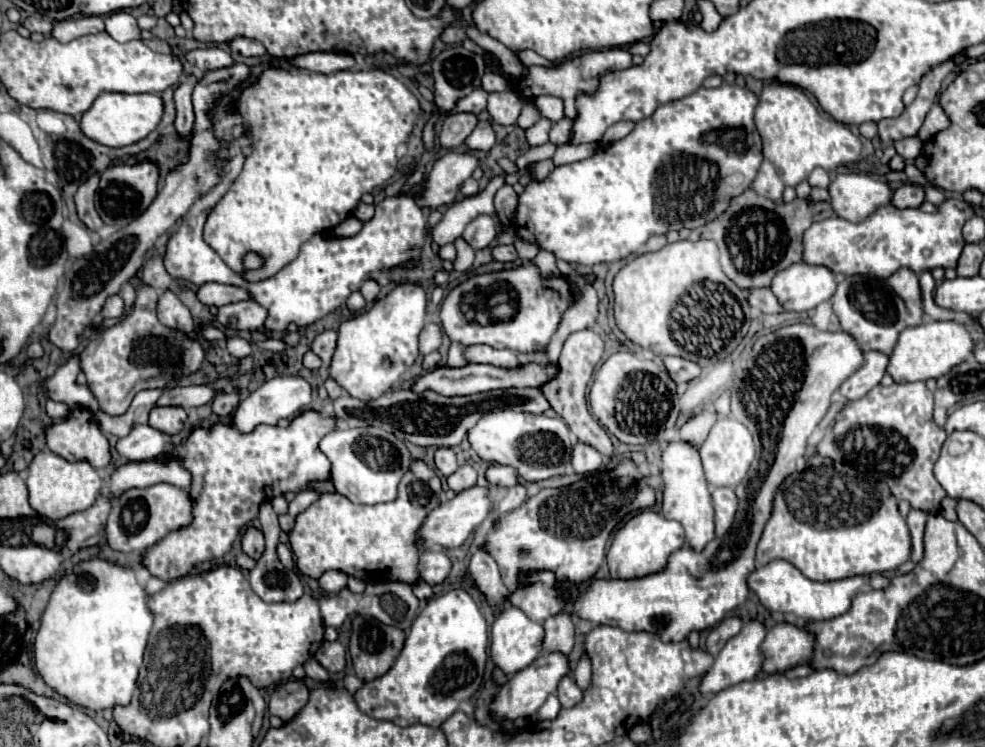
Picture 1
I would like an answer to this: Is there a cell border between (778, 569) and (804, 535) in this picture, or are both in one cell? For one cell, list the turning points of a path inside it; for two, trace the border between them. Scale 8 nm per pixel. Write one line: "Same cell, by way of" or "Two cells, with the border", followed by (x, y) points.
Two cells, with the border (757, 566), (768, 564), (773, 560), (783, 559), (793, 564), (795, 568), (798, 568), (798, 571), (805, 578), (819, 582)

